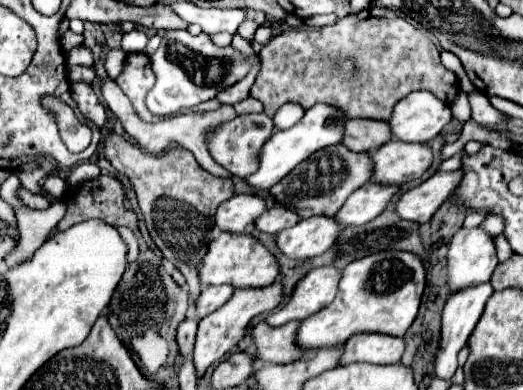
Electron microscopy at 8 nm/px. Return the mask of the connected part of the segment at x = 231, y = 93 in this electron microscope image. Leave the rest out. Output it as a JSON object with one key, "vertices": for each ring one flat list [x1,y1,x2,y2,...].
{"vertices":[[254,65,254,69,242,79,242,81,238,81,236,85,232,85,232,87,228,87,226,91,222,89,218,95,216,95,216,99,220,101,220,103,230,103,230,105,234,105,234,103,238,103,238,101,242,101,244,97,248,97,248,91,250,91,250,87,255,82,256,75,258,75,260,71,260,67,258,65]]}

